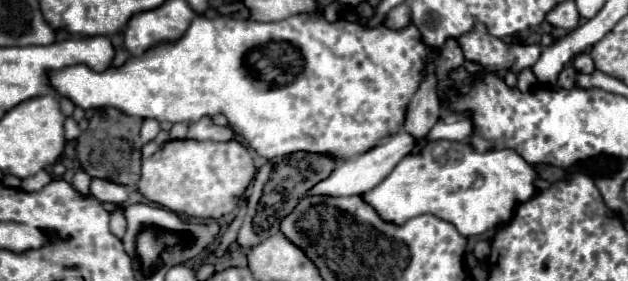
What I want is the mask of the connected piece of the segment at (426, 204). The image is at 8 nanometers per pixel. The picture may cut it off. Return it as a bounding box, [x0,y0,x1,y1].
[361,140,535,238]

